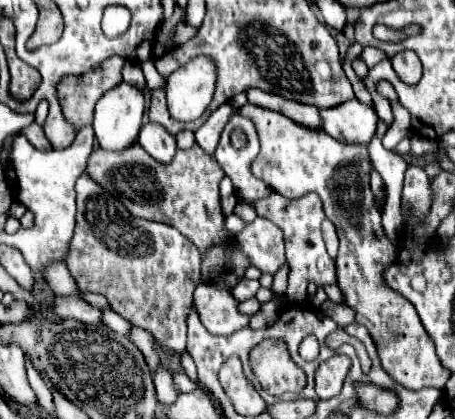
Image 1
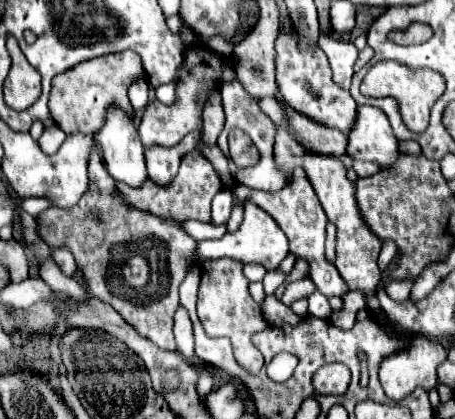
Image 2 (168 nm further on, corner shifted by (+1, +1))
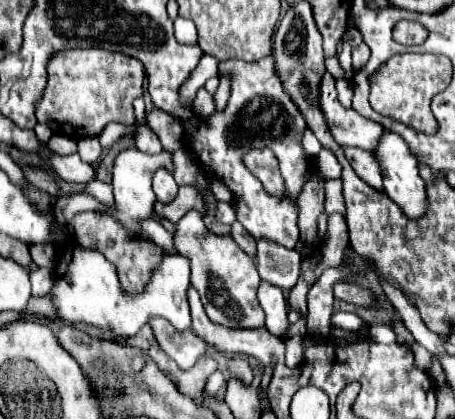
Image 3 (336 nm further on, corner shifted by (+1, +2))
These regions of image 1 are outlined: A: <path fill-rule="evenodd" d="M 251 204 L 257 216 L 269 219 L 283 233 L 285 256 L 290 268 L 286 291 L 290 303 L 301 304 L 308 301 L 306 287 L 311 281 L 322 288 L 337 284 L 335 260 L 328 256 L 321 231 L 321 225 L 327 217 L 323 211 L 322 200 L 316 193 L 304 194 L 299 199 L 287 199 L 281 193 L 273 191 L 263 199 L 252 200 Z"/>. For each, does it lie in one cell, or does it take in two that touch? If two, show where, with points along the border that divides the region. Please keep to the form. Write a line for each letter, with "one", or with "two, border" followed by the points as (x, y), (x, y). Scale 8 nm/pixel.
A: one

